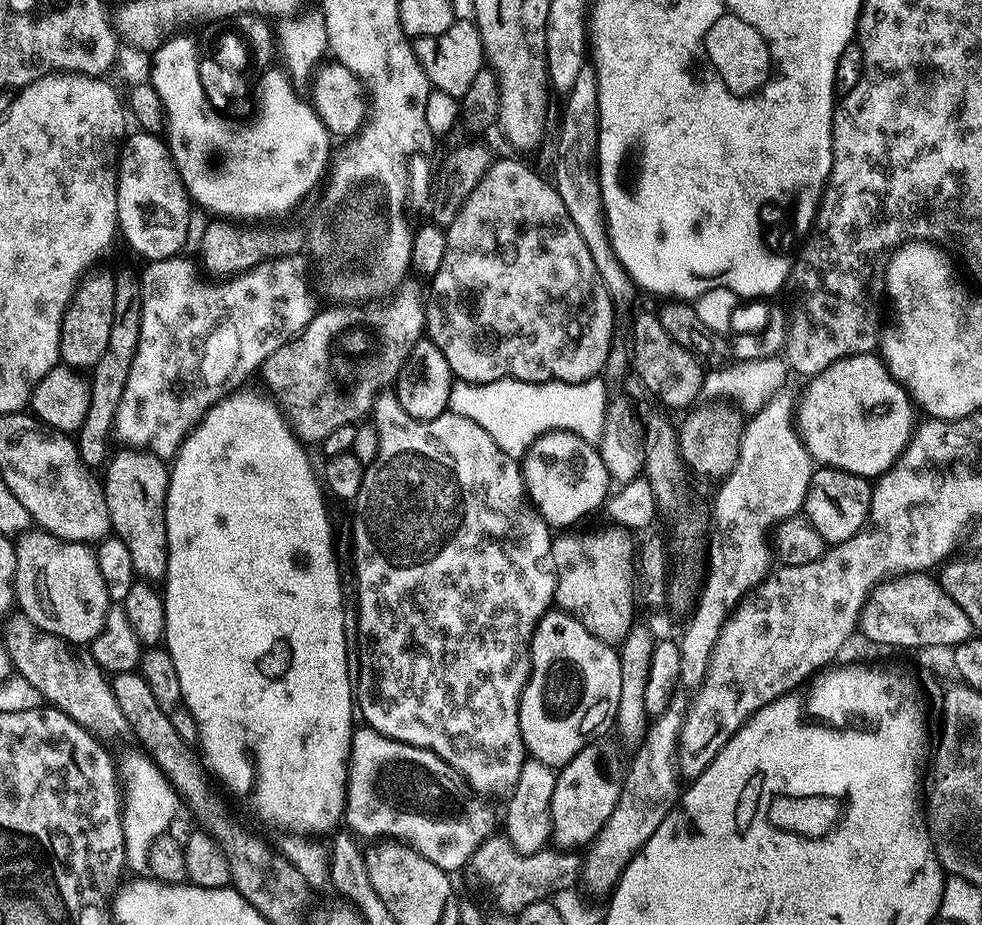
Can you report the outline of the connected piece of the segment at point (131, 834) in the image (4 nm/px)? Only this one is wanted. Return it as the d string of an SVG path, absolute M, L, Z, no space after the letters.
M143 751L128 752L118 760L118 780L122 785L122 830L124 831L124 863L132 874L144 874L148 871L150 842L168 831L168 827L178 817L182 801L172 783L164 777L162 770Z

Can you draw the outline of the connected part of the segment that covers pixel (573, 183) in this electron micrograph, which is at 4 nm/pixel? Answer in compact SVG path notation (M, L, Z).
M584 63L578 70L578 78L574 78L574 86L567 89L568 101L564 104L564 122L560 128L560 152L564 157L556 168L554 186L566 202L566 210L570 210L570 218L584 235L584 240L593 253L600 251L609 243L609 233L606 231L606 216L602 211L600 197L600 182L595 171L588 167L597 163L596 137L600 123L600 107L598 106L598 78L596 69L591 63Z

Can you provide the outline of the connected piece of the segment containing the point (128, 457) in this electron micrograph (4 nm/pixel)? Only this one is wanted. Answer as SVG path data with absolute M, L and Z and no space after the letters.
M120 451L124 452L117 456L115 453L107 461L108 473L102 476L104 497L112 519L112 532L119 536L122 542L126 542L137 577L141 581L160 582L168 575L168 539L164 511L170 468L151 451Z

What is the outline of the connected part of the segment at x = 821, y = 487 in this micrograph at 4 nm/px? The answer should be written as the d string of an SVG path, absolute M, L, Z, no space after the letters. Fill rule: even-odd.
M827 466L817 467L812 473L812 481L804 499L803 515L807 516L825 542L829 545L840 544L867 525L872 490L873 485L863 476Z

